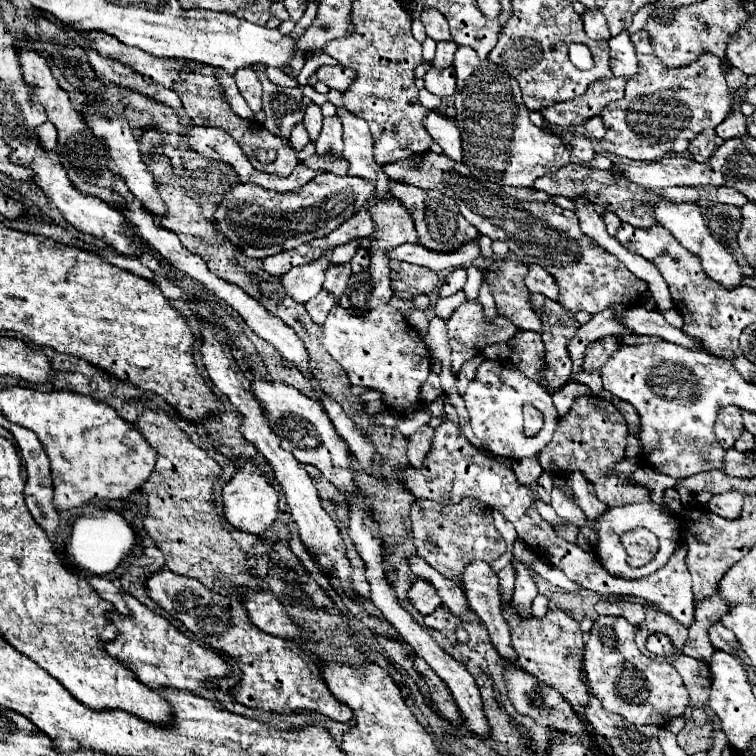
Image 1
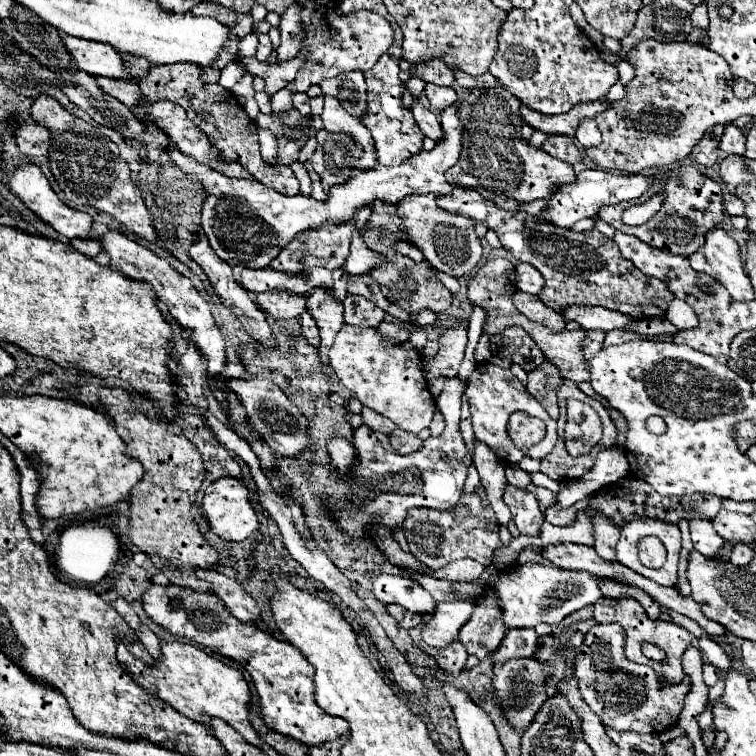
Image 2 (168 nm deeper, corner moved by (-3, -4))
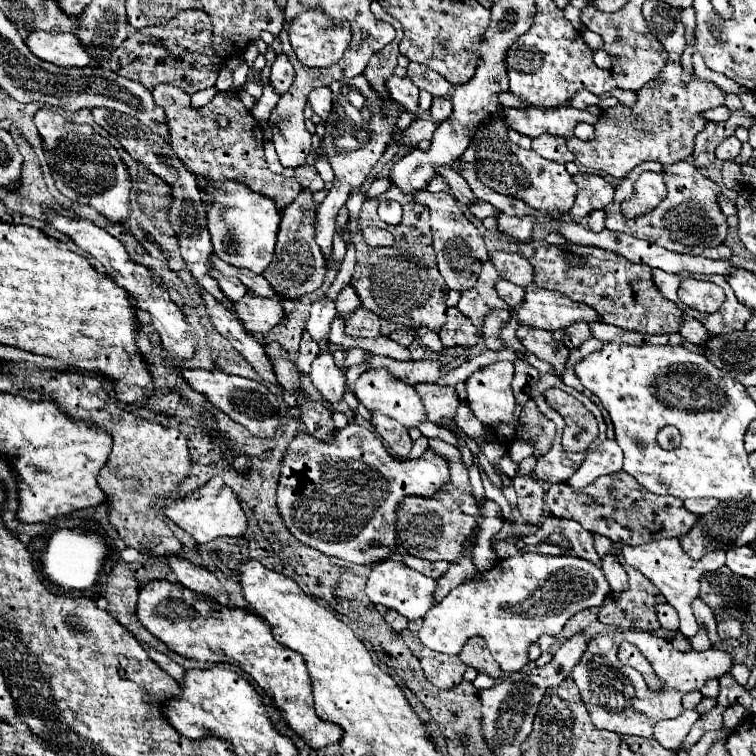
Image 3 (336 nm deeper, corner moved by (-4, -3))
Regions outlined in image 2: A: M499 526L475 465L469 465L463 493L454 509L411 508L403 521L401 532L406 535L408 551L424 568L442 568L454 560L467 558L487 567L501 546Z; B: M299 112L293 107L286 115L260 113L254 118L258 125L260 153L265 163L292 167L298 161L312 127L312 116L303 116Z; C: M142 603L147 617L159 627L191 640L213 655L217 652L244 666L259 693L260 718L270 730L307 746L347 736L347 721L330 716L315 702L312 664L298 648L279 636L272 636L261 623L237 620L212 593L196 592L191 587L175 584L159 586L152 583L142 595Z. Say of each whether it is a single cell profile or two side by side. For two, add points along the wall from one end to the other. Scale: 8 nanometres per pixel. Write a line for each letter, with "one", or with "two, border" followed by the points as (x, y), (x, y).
A: one
B: two, border (258, 127), (268, 128), (274, 134), (277, 141), (277, 163)
C: one

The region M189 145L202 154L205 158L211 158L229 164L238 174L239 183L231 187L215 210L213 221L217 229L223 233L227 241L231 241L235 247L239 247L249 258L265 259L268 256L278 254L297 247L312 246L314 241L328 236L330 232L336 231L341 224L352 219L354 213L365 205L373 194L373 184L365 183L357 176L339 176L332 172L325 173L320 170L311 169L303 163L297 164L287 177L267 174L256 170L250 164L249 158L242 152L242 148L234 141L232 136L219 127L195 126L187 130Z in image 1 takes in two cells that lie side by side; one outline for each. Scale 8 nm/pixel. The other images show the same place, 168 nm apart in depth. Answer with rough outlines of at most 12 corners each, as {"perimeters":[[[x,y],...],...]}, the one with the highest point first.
{"perimeters":[[[223,128],[187,130],[190,147],[233,167],[239,183],[285,192],[324,173],[297,164],[287,177],[256,170]],[[332,172],[285,192],[238,183],[213,221],[246,256],[312,246],[373,184]]]}

